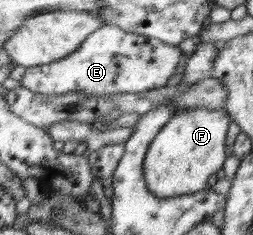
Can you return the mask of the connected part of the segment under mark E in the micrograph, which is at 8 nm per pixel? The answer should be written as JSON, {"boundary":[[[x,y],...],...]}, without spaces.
{"boundary":[[[103,23],[69,56],[53,64],[27,69],[22,86],[44,94],[61,95],[79,90],[100,98],[162,88],[177,67],[179,46],[175,47],[155,37],[129,33],[116,25]]]}

